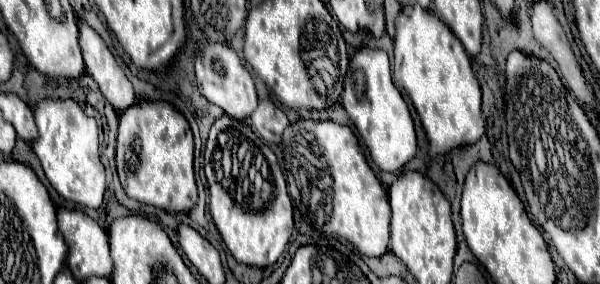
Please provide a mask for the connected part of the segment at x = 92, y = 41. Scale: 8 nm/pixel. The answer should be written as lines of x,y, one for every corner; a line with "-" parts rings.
78,21
78,31
86,73
94,77
100,93
112,103
116,111
124,111
134,105
134,87
128,81
124,69
116,63
114,55
106,47
104,39
86,21

